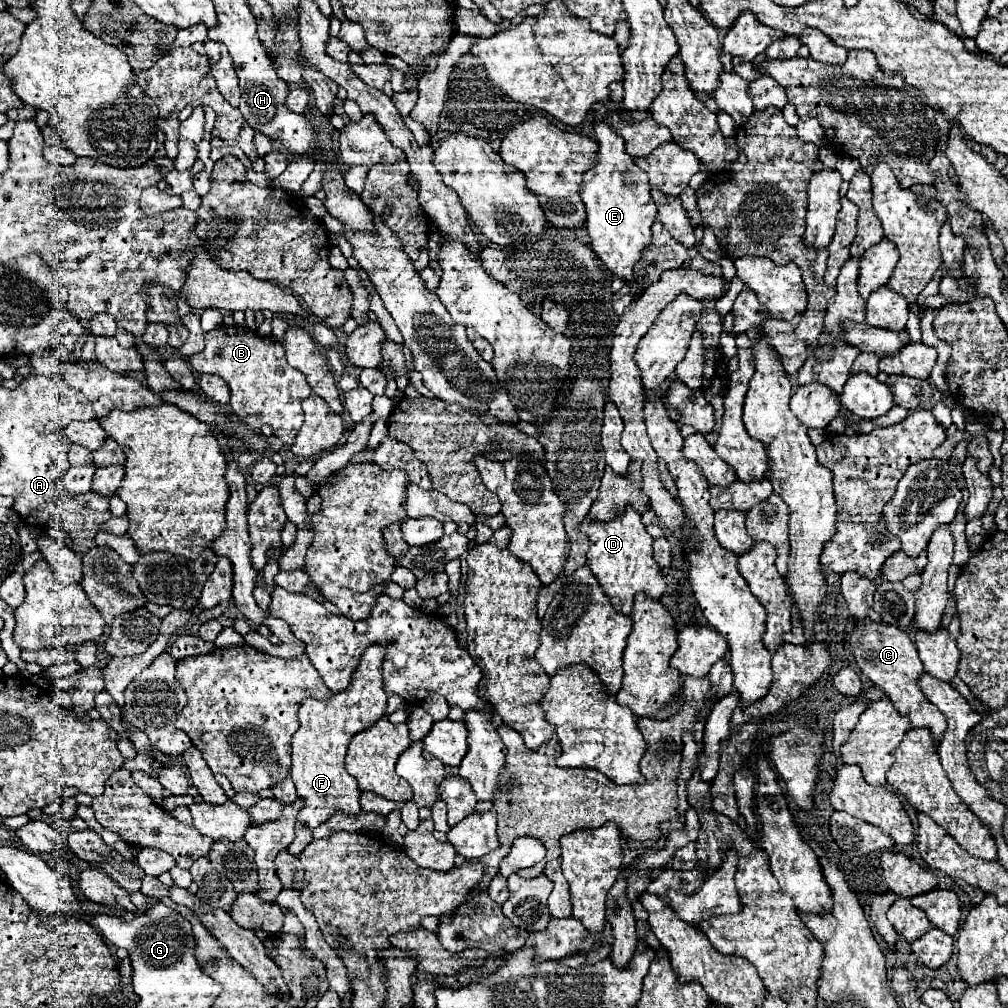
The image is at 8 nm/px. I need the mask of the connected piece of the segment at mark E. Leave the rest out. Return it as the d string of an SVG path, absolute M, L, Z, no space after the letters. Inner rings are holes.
M606 123L596 125L598 139L598 163L586 171L584 181L580 185L580 197L586 205L588 221L586 229L590 235L592 249L600 257L600 261L612 271L612 275L620 277L630 285L630 295L638 299L644 289L634 279L634 265L642 259L644 249L652 241L652 223L656 217L656 207L650 197L650 183L646 173L636 167L634 159L624 151L624 141L616 135Z

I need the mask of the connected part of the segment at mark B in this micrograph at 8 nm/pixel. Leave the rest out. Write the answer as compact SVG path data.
M222 325L206 333L206 347L204 351L190 357L190 367L198 375L218 375L228 383L232 391L230 407L238 421L256 431L262 425L270 425L274 427L274 435L278 439L288 445L294 443L294 437L300 431L304 419L302 401L310 397L312 389L306 383L304 375L288 365L280 341L260 337L242 325L240 333L232 333L232 327Z

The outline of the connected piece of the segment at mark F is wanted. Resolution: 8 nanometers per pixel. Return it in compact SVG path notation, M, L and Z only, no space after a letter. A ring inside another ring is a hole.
M370 645L370 649L364 651L360 665L356 667L356 673L352 677L350 687L344 693L332 693L330 699L324 701L316 701L316 699L306 699L298 711L298 719L300 719L300 729L294 733L292 737L292 769L290 769L290 777L298 789L298 797L304 801L304 807L298 815L298 823L296 823L296 839L292 841L292 845L288 847L288 851L292 855L300 855L306 845L312 843L312 831L326 823L334 813L342 811L346 815L358 815L360 813L360 789L358 783L352 775L346 773L344 769L344 757L350 745L350 739L368 729L370 725L374 725L386 711L386 693L382 687L382 659L384 659L384 649L380 645Z

